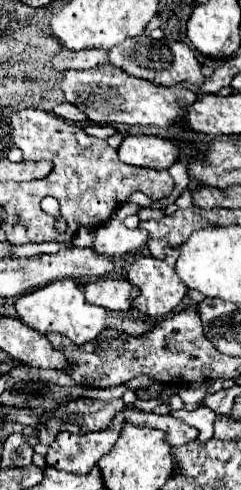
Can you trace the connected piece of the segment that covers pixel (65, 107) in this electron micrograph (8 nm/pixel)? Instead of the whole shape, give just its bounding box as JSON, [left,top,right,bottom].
[54,104,86,122]

